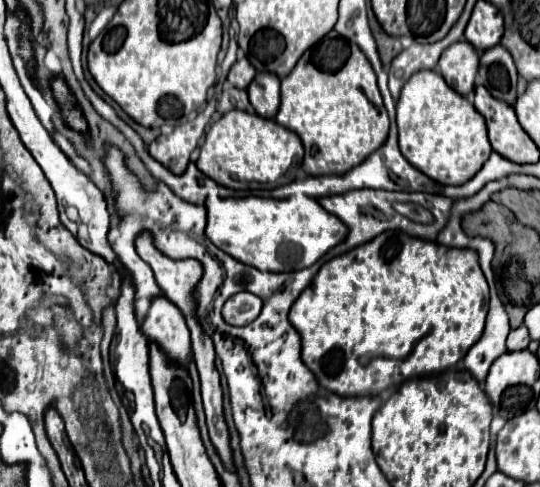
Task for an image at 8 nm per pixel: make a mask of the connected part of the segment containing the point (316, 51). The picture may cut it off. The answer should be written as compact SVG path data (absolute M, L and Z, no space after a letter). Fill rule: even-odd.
M325 35L319 43L315 43L307 53L297 61L295 69L281 79L281 107L275 115L279 125L295 131L305 145L303 169L309 175L341 175L361 161L373 151L377 151L389 133L389 117L383 105L383 97L377 87L377 75L359 49L357 43L347 41L341 35Z

